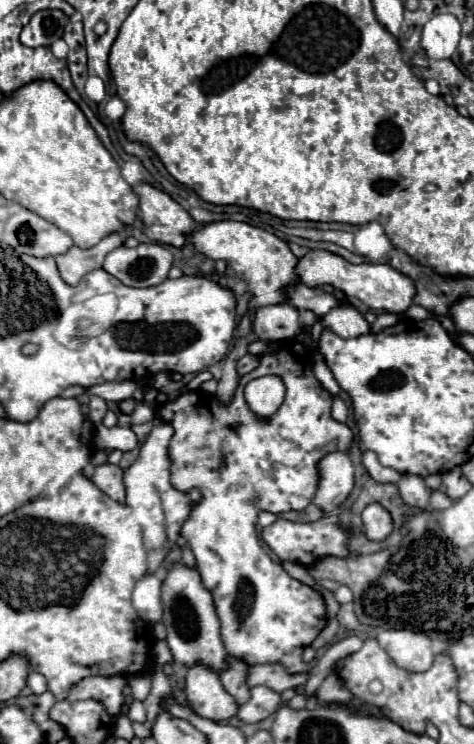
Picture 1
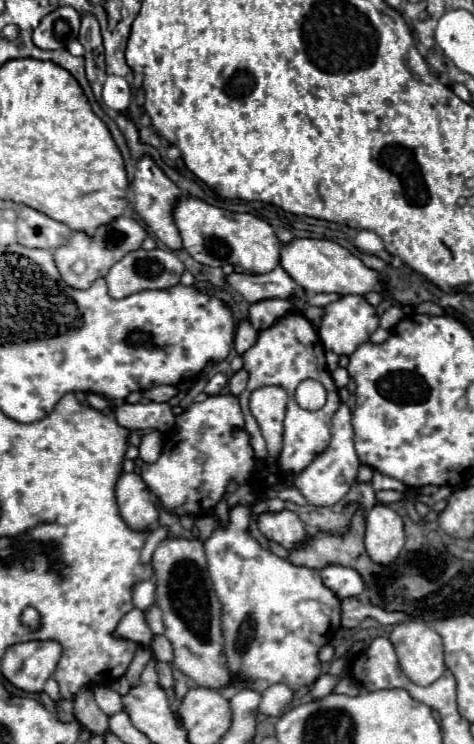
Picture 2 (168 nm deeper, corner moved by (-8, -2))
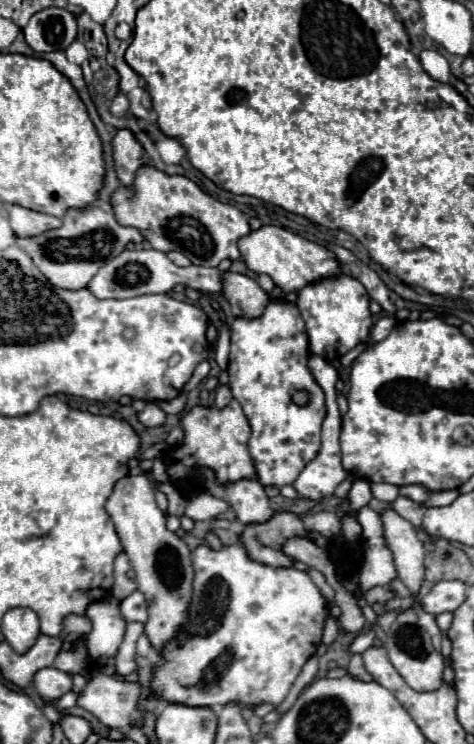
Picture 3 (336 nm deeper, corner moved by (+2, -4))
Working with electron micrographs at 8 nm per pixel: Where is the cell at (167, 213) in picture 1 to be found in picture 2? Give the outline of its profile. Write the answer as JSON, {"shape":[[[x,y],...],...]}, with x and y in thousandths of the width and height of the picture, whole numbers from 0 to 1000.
{"shape":[[[302,210],[289,215],[289,228],[285,239],[276,245],[276,274],[297,290],[297,296],[310,301],[314,312],[340,323],[352,333],[361,336],[382,336],[382,323],[378,323],[378,309],[369,306],[369,298],[361,296],[361,269],[378,263],[378,253],[348,237],[348,231],[327,220],[319,210]]]}

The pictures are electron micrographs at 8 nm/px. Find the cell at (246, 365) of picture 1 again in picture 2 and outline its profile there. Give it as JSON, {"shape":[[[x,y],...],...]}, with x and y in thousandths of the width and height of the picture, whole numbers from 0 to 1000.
{"shape":[[[504,497],[500,503],[487,505],[487,511],[483,511],[483,527],[492,532],[504,532],[517,524],[517,519],[521,519],[521,500],[517,497]]]}

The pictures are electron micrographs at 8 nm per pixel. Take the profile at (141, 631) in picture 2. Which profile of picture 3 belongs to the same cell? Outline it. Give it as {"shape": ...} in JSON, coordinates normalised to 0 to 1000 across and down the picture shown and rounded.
{"shape":[[[230,801],[222,806],[196,809],[184,817],[184,831],[196,839],[196,847],[184,855],[188,882],[196,887],[217,887],[217,884],[243,882],[247,871],[259,863],[264,841],[268,841],[264,831],[255,828],[251,806]]]}

